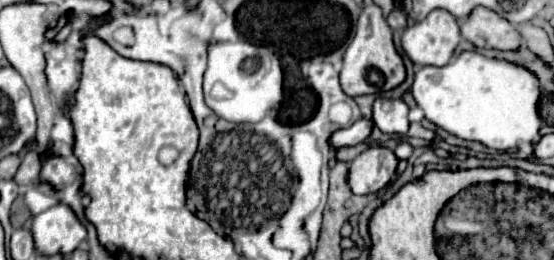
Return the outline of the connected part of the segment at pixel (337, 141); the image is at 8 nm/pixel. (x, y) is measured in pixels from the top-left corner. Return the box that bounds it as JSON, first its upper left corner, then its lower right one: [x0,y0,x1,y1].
[331,118,373,148]

